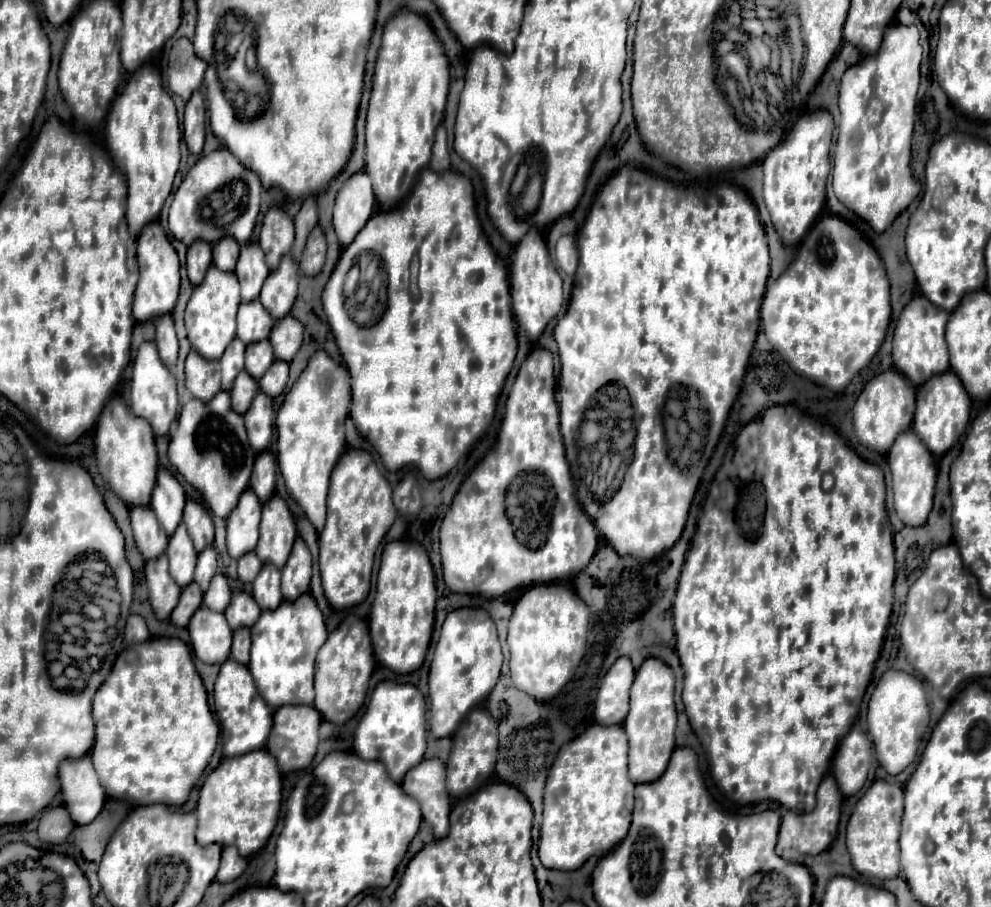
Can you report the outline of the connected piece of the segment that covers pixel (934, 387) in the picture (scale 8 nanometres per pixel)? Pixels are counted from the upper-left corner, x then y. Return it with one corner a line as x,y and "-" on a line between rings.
947,370
941,374
933,374
923,386
917,388
917,410
911,428
927,444
927,448
935,452
935,456
941,456
965,432
969,422
969,408
971,398
955,372

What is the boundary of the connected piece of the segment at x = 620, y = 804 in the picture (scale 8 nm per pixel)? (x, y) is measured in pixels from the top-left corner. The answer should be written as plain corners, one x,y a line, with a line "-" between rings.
621,724
589,726
581,736
563,744
555,758
545,792
539,858
545,868
577,870
593,854
615,848
631,824
633,788
627,774
627,736

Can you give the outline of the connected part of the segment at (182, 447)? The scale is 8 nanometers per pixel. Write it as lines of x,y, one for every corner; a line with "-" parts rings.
221,390
209,402
191,400
183,406
177,426
171,432
169,460
183,474
183,478
203,494
215,516
229,516
241,492
249,486
249,476
255,462
255,452
251,452
251,444
247,444
243,416
233,410
229,392

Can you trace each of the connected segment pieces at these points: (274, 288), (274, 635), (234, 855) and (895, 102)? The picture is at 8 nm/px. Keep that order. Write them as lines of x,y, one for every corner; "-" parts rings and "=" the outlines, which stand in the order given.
285,254
275,270
269,272
259,300
271,312
273,318
283,318
289,314
295,296
297,296
297,282
299,282
299,266
293,260
293,254
=
305,592
297,600
283,600
279,608
261,612
259,620
251,626
251,660
249,668
259,688
259,694
271,708
279,708
283,704
313,704
315,690
313,690
313,664
317,650
327,640
327,628
323,622
323,614
313,598
311,592
=
225,846
223,848
223,856
221,856
221,866
217,870
217,882
231,882
235,878
239,878
243,874
247,866
247,858
243,858
237,848
=
891,24
885,30
883,44
877,54
861,58
861,62
849,66
839,84
839,142
833,156
833,190
837,198
849,206
857,216
867,220
875,232
883,232
895,216
905,210
919,194
919,184
911,178
911,134
915,120
915,104
919,90
919,64
921,46
919,30
915,26

